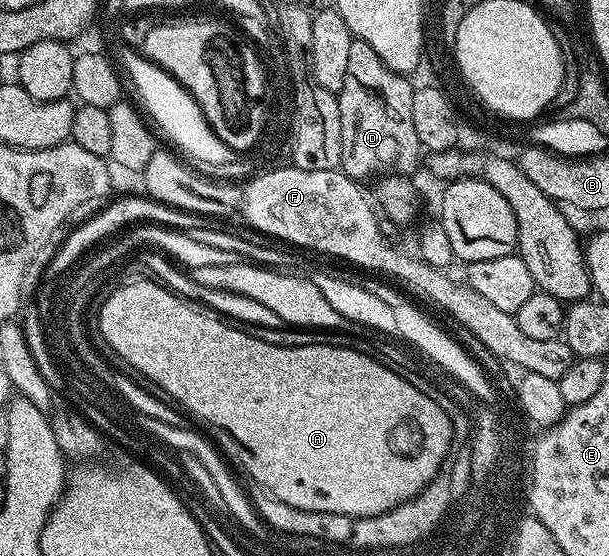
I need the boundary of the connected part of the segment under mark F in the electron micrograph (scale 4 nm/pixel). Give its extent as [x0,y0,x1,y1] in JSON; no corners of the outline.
[243,166,575,380]

